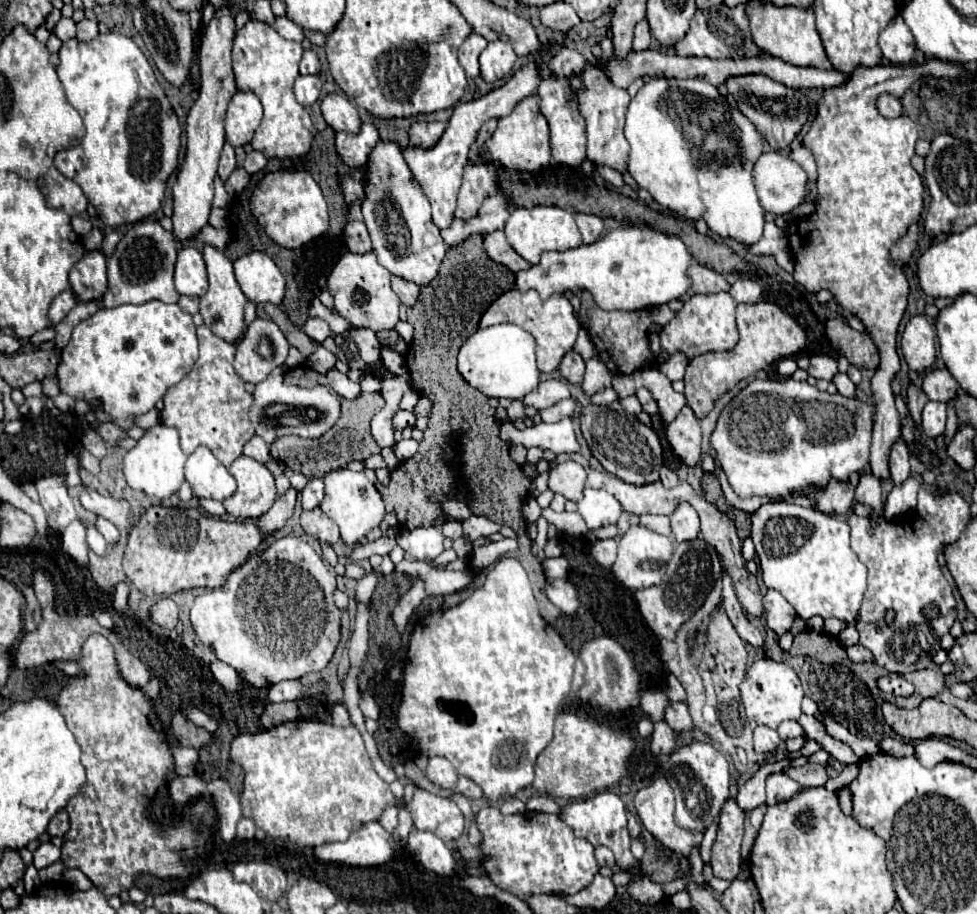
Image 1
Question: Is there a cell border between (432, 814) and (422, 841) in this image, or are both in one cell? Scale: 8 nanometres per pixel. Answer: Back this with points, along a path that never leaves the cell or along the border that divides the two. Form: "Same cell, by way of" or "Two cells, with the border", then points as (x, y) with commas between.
Two cells, with the border (414, 828), (421, 831), (432, 832), (432, 834), (438, 836), (438, 838), (447, 843), (447, 845), (452, 846)

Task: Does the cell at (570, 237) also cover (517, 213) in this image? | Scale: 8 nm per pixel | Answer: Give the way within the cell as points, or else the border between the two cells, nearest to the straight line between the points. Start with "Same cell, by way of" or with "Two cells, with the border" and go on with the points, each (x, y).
Same cell, by way of (540, 226)

